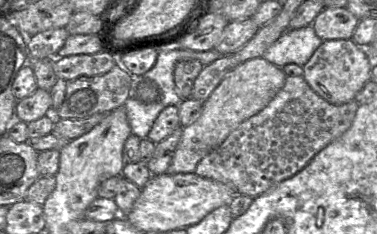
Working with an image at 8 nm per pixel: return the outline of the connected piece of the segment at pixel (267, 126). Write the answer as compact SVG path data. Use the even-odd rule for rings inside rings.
M287 76L284 86L270 103L258 114L242 122L221 145L203 157L194 173L229 185L236 194L255 198L296 174L319 151L343 135L351 127L359 106L355 101L342 105L331 104L313 91L303 76Z

